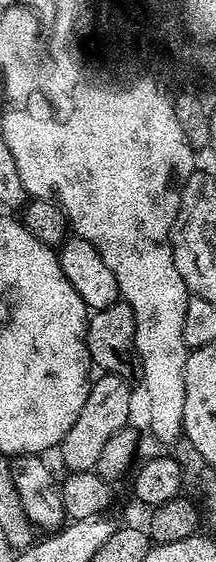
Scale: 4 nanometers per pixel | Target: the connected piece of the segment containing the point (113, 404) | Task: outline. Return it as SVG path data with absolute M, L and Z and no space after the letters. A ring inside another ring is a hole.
M102 374L91 383L88 402L84 402L84 410L80 410L80 418L76 418L76 426L68 430L60 445L62 460L70 472L93 472L96 462L100 462L100 453L108 438L120 429L127 427L130 416L130 388L127 377Z

